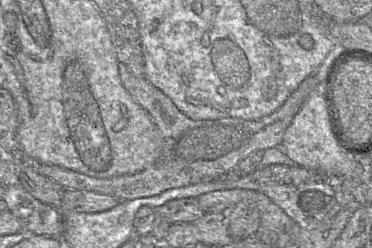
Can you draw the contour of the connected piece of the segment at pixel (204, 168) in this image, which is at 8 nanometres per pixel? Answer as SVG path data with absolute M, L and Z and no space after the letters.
M340 47L334 54L329 54L315 72L303 80L278 109L256 120L234 117L193 120L183 114L171 99L150 81L144 77L135 76L124 63L119 62L119 75L123 86L132 99L148 112L162 137L160 156L152 166L136 174L95 178L56 165L42 163L22 153L17 155L26 165L42 176L52 179L66 190L96 192L112 196L120 202L152 197L168 189L211 181L235 169L240 161L250 153L280 146L287 127L312 90L319 88L322 95L329 69L338 53L345 48L348 47Z

